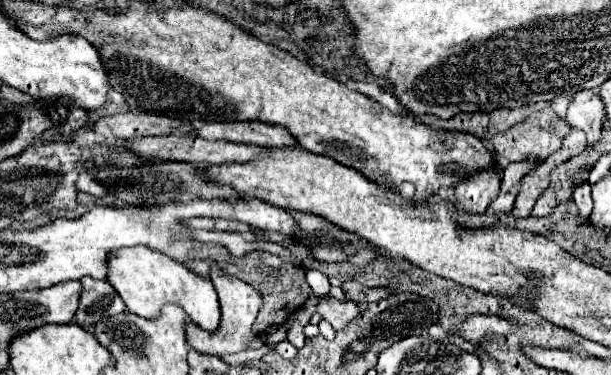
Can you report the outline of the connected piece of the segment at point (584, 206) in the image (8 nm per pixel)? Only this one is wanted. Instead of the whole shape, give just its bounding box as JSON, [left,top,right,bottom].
[572,183,592,223]

